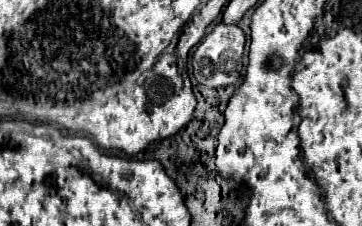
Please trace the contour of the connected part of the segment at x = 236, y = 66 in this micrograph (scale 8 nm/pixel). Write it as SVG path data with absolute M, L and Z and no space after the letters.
M216 25L212 29L212 33L208 33L200 45L196 47L194 55L192 55L192 69L194 69L194 77L200 85L206 87L228 87L228 85L236 85L240 81L240 75L244 71L244 45L246 45L246 37L242 33L240 27L236 25Z

